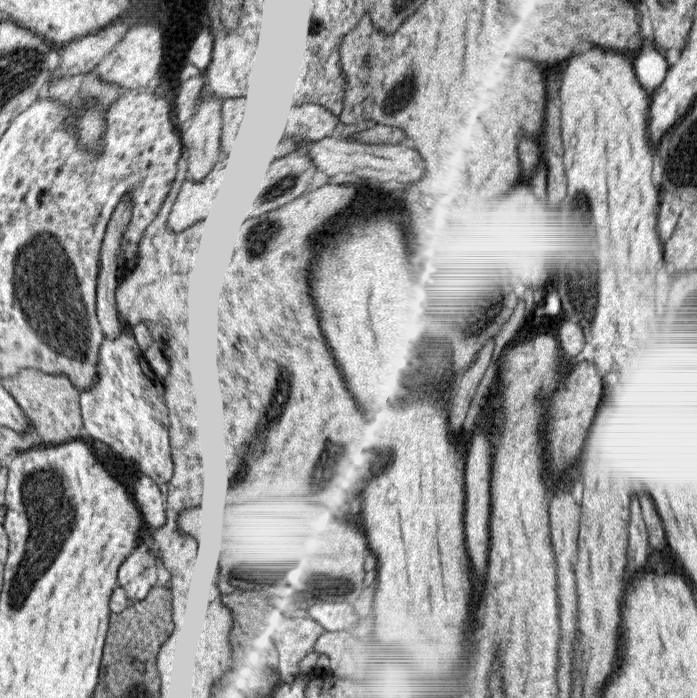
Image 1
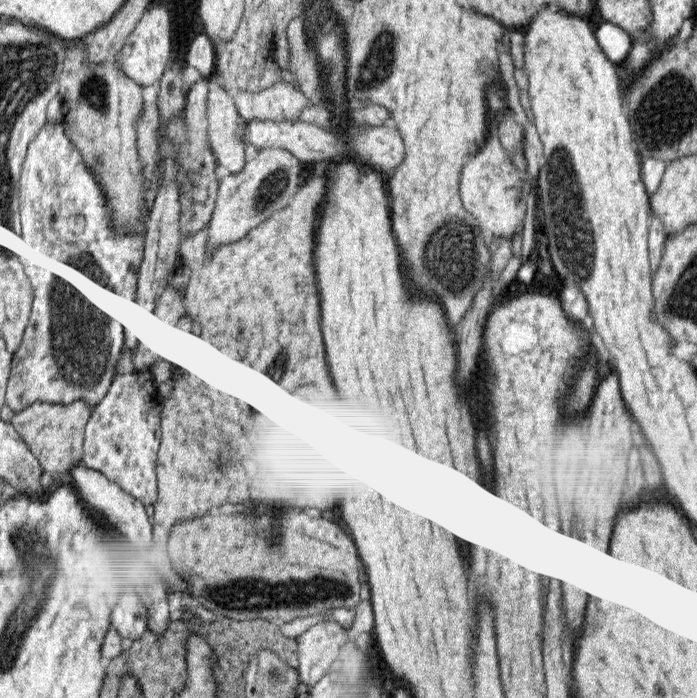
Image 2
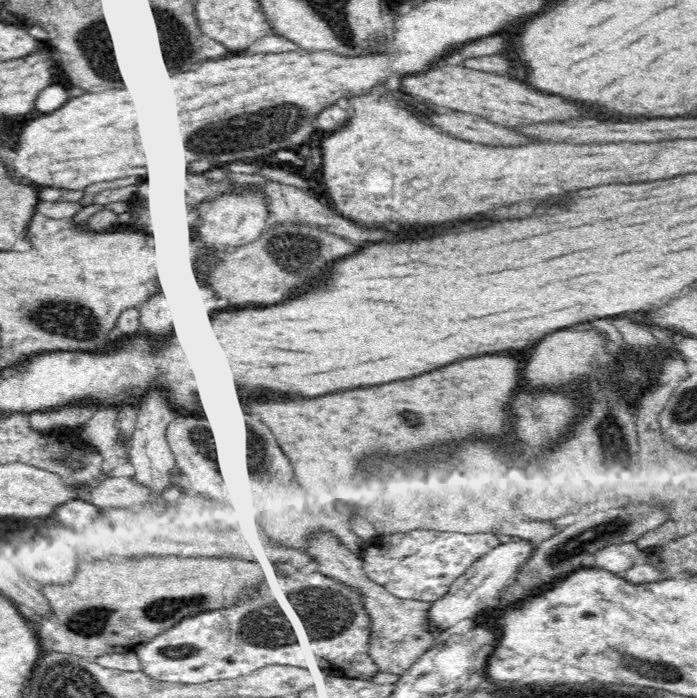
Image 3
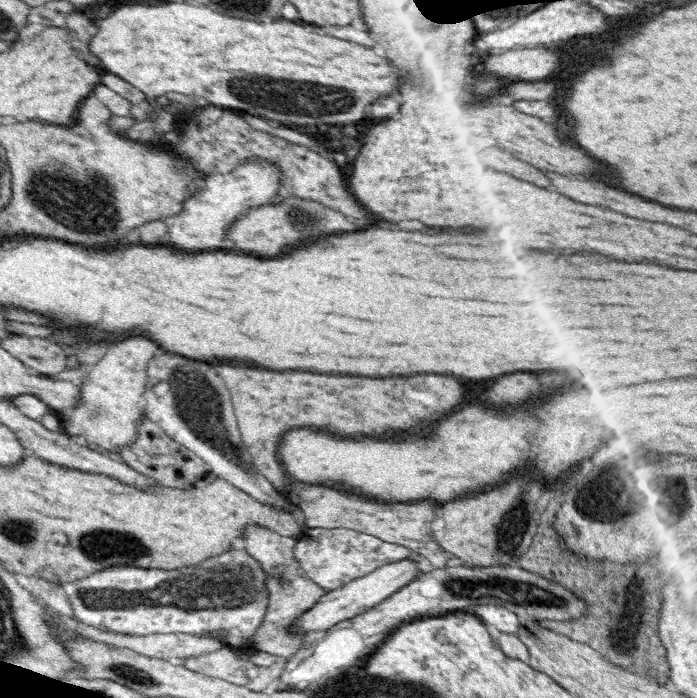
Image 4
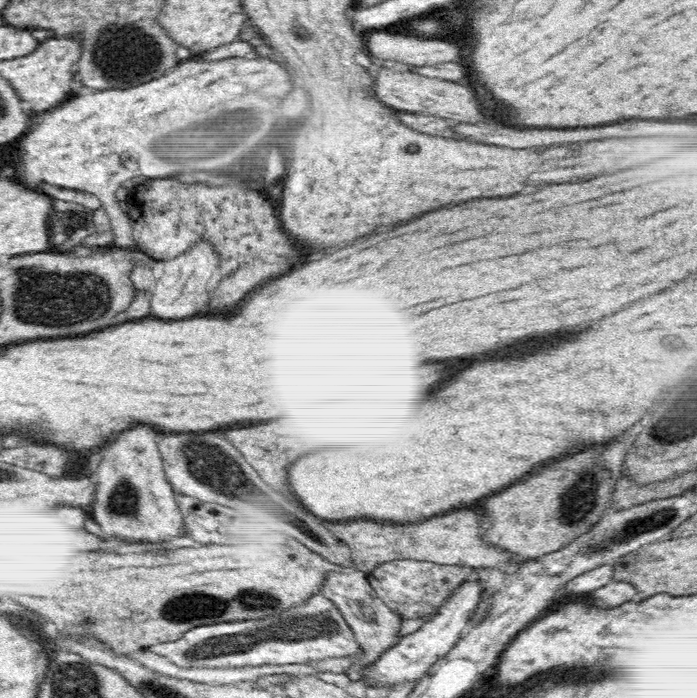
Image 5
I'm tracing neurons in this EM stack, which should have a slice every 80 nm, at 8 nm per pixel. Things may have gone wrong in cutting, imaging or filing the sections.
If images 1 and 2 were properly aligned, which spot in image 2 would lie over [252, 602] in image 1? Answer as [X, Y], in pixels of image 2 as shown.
[252, 632]

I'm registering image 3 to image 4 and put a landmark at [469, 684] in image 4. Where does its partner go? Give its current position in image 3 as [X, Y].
[607, 643]

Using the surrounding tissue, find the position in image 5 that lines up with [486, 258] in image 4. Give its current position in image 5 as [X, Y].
[461, 237]

